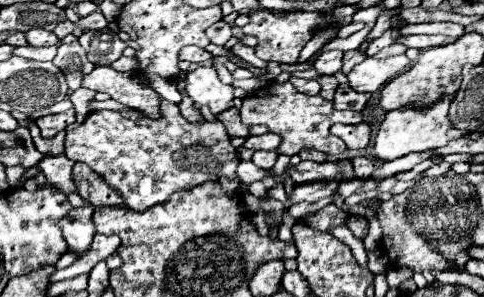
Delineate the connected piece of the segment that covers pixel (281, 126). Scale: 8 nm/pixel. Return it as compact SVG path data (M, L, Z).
M281 83L281 85L267 85L255 93L249 93L243 99L243 105L239 109L241 121L247 125L257 125L263 123L269 127L271 133L281 135L281 147L277 149L279 153L285 155L297 155L301 149L317 149L323 151L331 157L341 155L347 147L337 139L335 135L329 133L331 125L335 123L361 123L363 117L357 111L335 111L333 101L323 99L321 95L305 95L299 93L291 83Z

